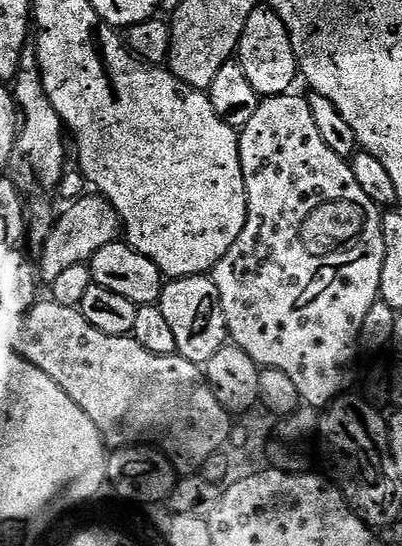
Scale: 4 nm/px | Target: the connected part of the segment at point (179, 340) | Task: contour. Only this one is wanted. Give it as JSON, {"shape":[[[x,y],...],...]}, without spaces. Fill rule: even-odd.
{"shape":[[[212,275],[179,276],[170,279],[161,291],[159,306],[163,310],[163,318],[175,333],[177,355],[192,364],[206,365],[221,348],[230,343],[231,337],[227,318],[223,314],[223,302],[219,298],[219,286]]]}

